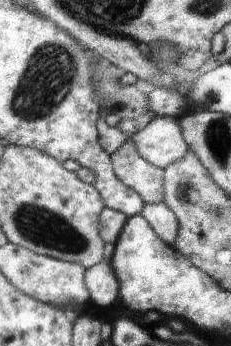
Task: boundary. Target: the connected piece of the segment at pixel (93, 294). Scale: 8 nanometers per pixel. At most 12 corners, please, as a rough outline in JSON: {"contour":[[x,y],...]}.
{"contour":[[108,262],[85,270],[89,302],[118,303],[119,285]]}

